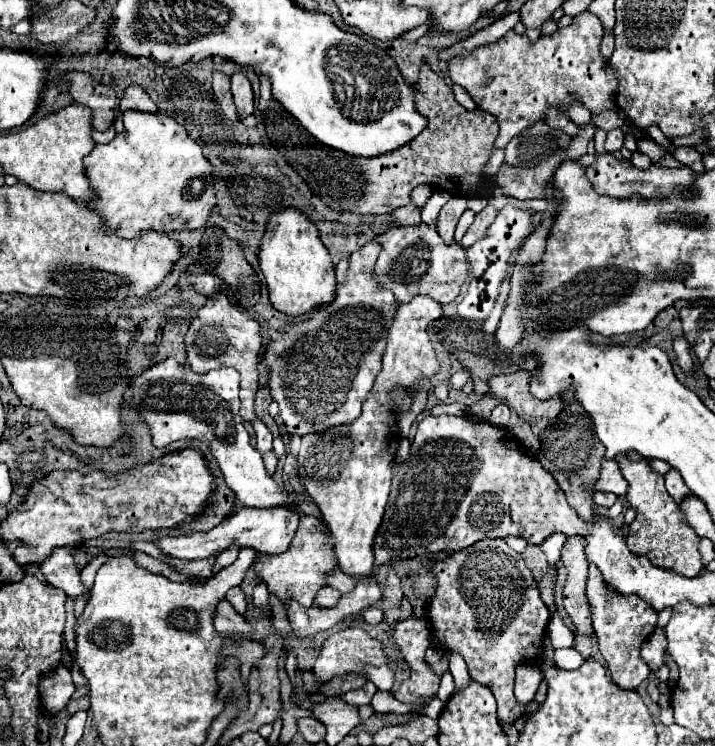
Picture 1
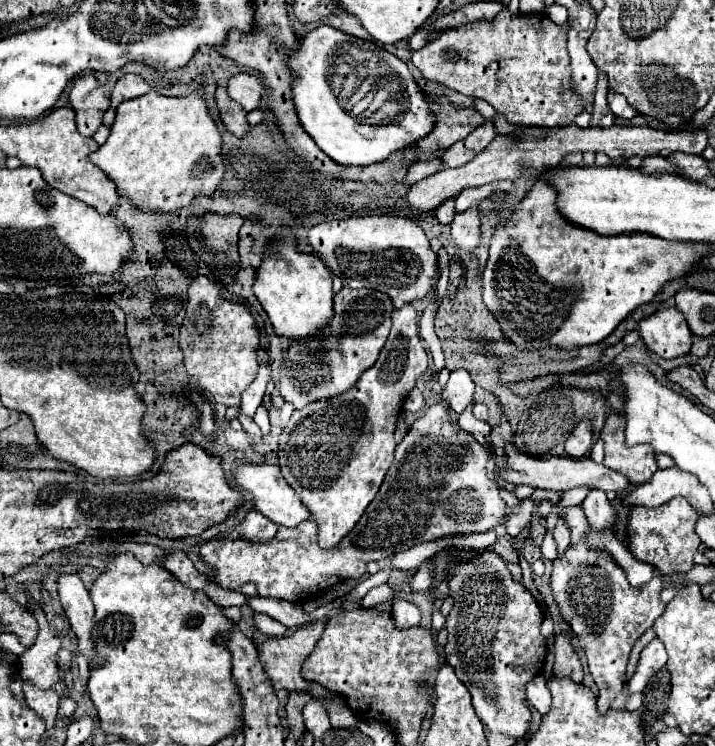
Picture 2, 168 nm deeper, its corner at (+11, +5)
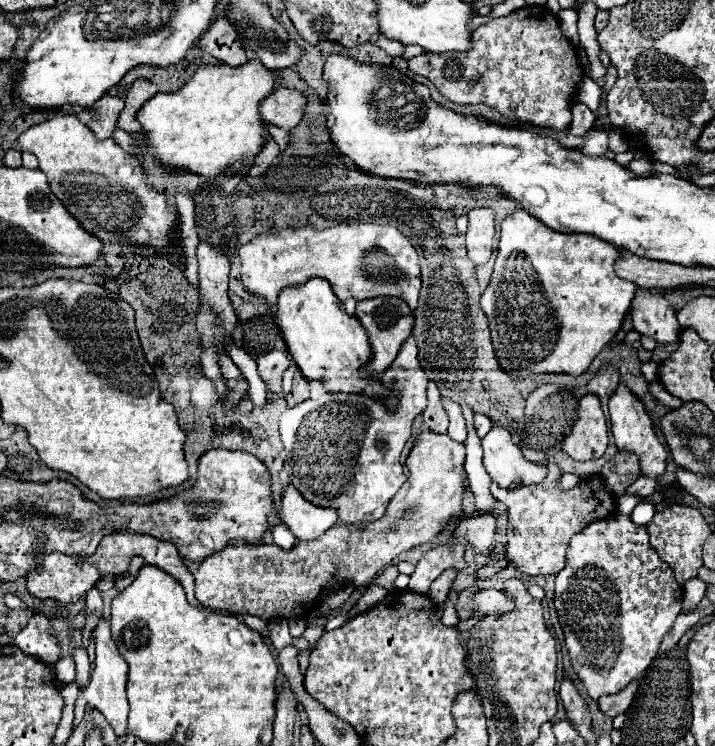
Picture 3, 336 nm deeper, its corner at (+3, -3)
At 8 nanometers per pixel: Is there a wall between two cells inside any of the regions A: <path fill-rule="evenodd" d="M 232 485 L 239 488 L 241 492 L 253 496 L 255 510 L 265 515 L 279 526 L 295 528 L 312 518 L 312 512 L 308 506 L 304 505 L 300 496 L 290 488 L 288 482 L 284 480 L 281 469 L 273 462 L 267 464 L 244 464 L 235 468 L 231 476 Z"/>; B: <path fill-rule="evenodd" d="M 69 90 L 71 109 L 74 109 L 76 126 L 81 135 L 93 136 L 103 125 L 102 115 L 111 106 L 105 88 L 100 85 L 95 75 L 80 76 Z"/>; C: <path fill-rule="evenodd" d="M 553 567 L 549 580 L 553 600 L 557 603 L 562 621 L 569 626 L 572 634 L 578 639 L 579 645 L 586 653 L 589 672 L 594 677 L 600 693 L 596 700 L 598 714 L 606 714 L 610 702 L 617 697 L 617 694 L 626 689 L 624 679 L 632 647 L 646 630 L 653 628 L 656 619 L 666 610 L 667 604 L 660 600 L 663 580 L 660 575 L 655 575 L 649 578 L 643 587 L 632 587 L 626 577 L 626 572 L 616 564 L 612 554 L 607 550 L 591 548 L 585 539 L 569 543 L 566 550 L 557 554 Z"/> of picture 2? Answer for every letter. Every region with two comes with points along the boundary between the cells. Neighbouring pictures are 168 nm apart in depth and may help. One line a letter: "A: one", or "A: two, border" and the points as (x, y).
A: one
B: one
C: one

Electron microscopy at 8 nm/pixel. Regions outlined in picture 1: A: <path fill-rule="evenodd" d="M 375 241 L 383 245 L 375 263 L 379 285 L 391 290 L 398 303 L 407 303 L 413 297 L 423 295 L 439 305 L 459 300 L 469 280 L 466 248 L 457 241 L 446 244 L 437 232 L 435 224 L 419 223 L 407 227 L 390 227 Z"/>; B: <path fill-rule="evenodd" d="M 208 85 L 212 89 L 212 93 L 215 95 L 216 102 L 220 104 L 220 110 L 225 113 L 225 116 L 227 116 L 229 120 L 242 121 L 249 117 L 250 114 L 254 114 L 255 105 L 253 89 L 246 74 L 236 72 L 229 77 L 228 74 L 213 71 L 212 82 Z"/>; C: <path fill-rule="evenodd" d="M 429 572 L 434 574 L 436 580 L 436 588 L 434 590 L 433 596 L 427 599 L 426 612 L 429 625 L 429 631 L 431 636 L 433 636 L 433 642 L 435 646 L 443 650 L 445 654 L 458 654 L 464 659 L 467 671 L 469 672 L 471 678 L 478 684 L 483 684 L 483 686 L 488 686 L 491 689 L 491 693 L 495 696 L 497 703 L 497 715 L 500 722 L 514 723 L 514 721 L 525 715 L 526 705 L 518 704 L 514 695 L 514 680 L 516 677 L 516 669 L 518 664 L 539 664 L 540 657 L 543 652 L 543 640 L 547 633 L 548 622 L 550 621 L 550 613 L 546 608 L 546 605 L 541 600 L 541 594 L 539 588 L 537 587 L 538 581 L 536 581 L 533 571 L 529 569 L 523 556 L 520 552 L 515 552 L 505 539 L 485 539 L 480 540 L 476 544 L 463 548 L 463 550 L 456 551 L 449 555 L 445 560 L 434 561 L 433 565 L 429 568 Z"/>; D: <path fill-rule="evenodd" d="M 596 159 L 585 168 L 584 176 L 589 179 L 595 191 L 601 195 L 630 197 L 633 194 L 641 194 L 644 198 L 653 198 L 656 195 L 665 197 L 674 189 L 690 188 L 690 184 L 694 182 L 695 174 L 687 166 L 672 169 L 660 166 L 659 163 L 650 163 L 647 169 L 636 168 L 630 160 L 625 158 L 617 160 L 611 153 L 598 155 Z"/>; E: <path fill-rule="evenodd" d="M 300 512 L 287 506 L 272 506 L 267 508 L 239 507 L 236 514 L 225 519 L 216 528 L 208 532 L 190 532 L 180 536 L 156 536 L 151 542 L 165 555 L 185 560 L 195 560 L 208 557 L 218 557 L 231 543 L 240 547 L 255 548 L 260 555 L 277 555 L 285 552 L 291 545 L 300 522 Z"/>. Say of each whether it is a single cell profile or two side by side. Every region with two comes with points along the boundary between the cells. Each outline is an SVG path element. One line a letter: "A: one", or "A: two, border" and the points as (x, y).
A: one
B: two, border (230, 77), (229, 88), (238, 120)
C: one
D: one
E: one

